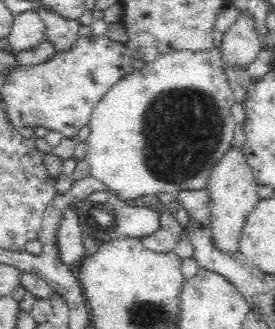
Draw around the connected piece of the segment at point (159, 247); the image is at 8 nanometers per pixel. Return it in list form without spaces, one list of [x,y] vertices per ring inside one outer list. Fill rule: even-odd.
[[[169,210],[160,213],[160,228],[152,236],[140,238],[148,250],[155,253],[166,254],[176,248],[180,236],[185,232],[185,228],[180,226],[180,222]]]

